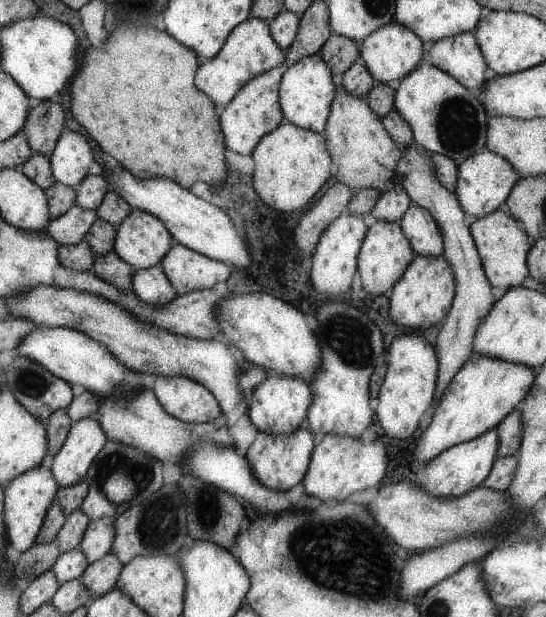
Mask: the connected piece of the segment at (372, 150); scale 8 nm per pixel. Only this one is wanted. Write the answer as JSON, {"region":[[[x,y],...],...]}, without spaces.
{"region":[[[340,84],[323,134],[327,138],[327,147],[333,159],[337,182],[347,185],[353,192],[377,189],[383,194],[395,187],[393,176],[401,160],[399,146],[393,142],[384,124],[379,122],[379,116],[372,107],[356,96],[350,95]]]}

